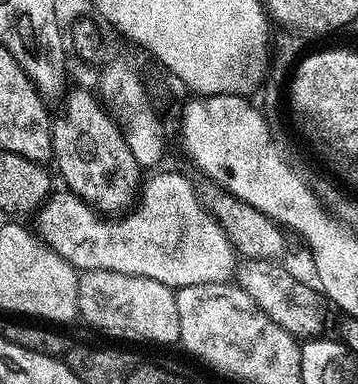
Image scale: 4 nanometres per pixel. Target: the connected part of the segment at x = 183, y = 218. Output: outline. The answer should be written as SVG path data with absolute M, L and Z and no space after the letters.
M156 170L154 173L142 180L141 186L137 192L137 202L126 213L120 214L118 217L108 217L106 214L100 213L95 208L89 206L79 195L66 189L56 190L54 194L48 198L47 202L40 208L37 215L39 219L39 227L37 226L37 234L39 238L44 239L50 247L61 257L65 257L65 261L69 261L69 265L76 271L82 273L85 271L112 271L113 273L125 273L133 277L149 277L153 281L161 281L161 285L172 289L180 287L188 287L189 285L205 285L206 283L230 283L237 275L237 252L234 245L229 241L229 237L221 229L221 225L214 215L211 214L208 204L199 200L199 195L195 192L195 187L183 175L178 175L175 171Z

